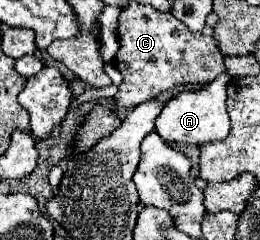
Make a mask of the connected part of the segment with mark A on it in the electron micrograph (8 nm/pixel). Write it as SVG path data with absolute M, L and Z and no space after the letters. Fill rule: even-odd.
M222 73L212 83L204 85L200 91L182 91L174 95L156 119L156 131L166 143L186 143L202 145L206 141L220 141L228 137L230 119L226 111L226 85L230 81L228 73Z

